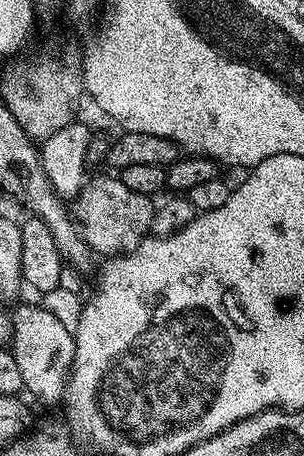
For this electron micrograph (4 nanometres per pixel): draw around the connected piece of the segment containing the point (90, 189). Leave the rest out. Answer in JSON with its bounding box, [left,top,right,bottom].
[72,176,156,258]

